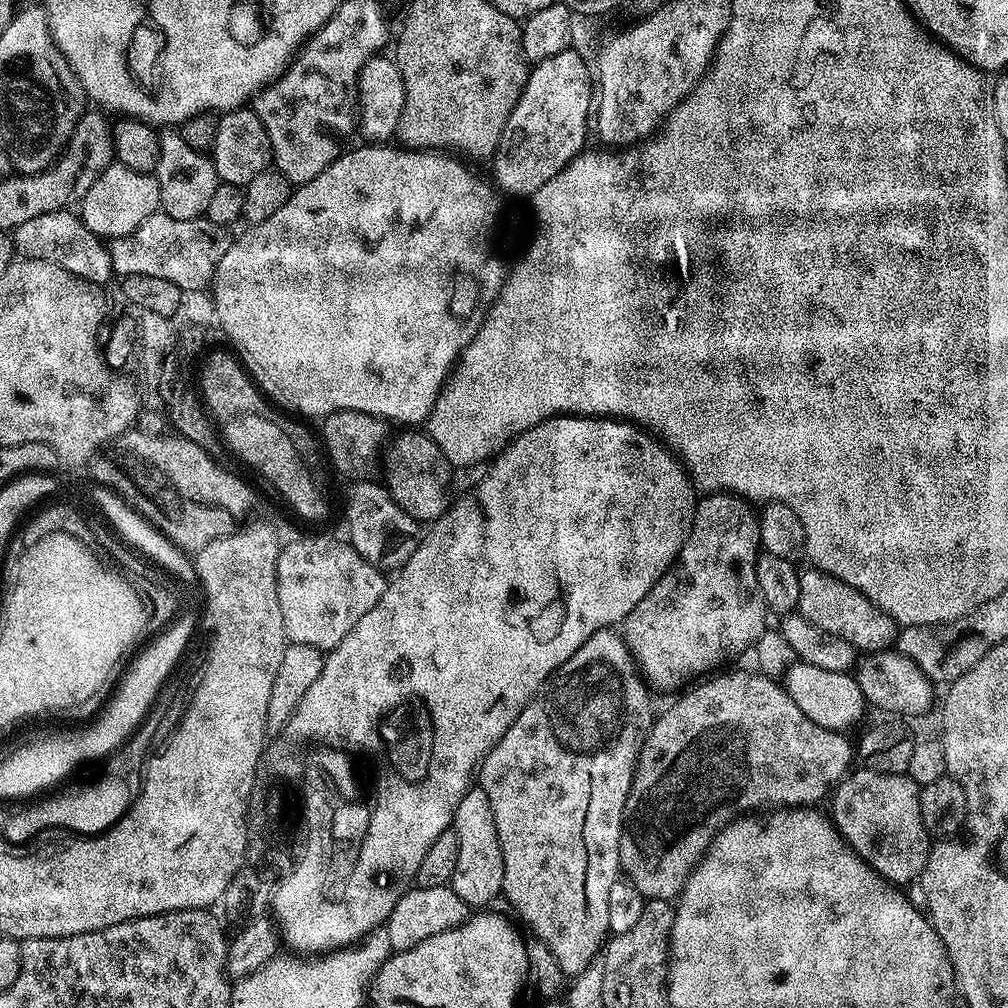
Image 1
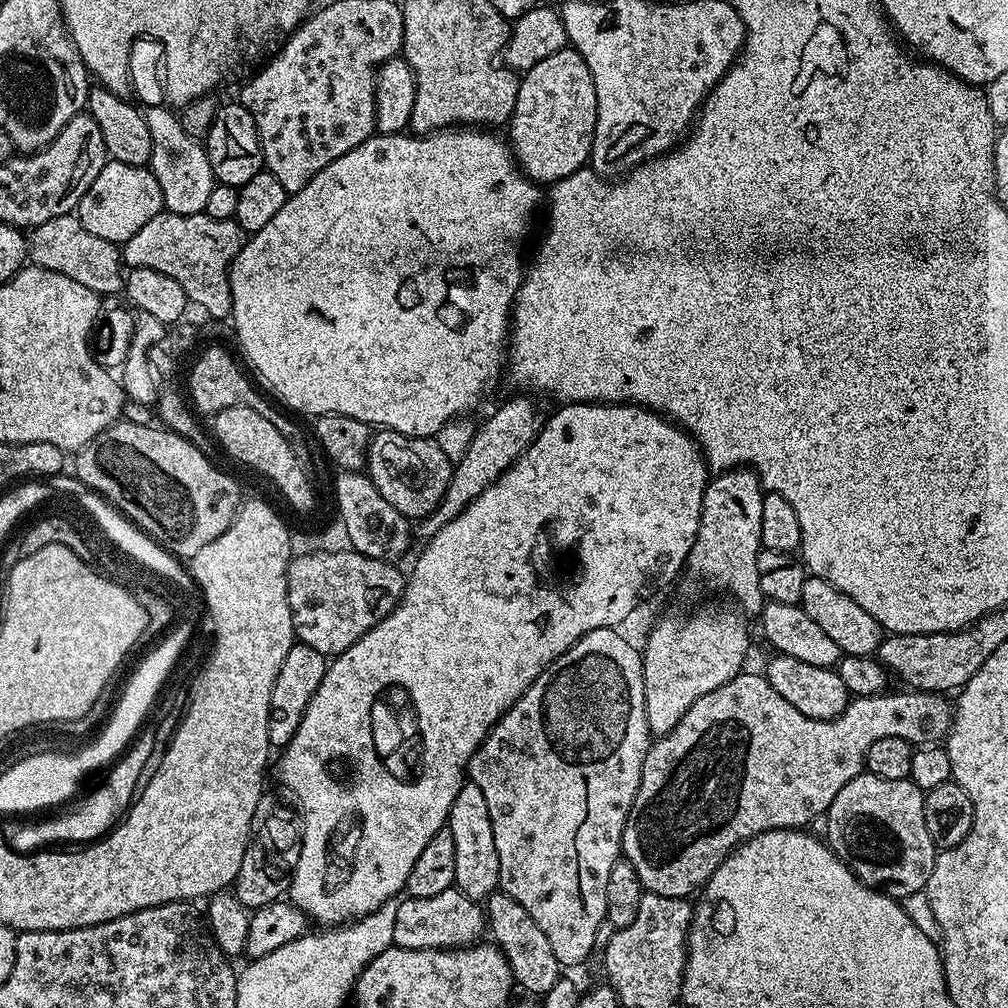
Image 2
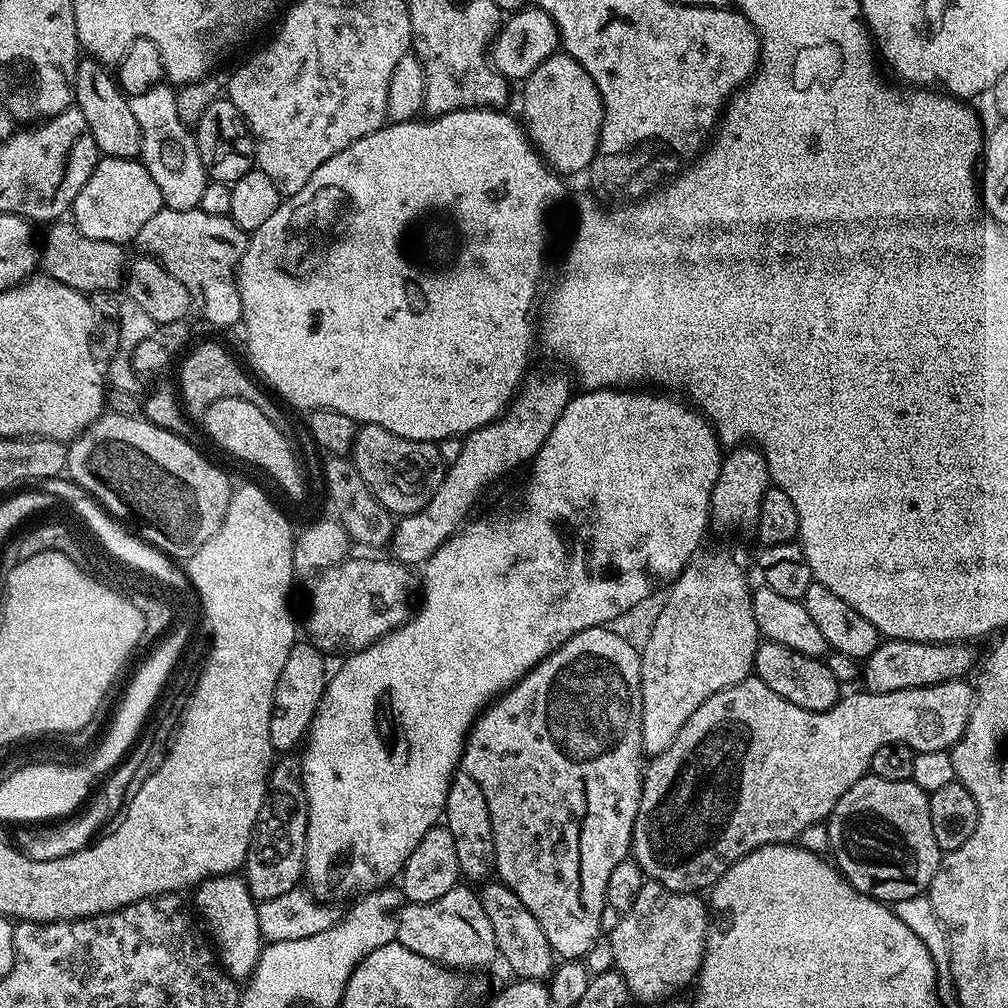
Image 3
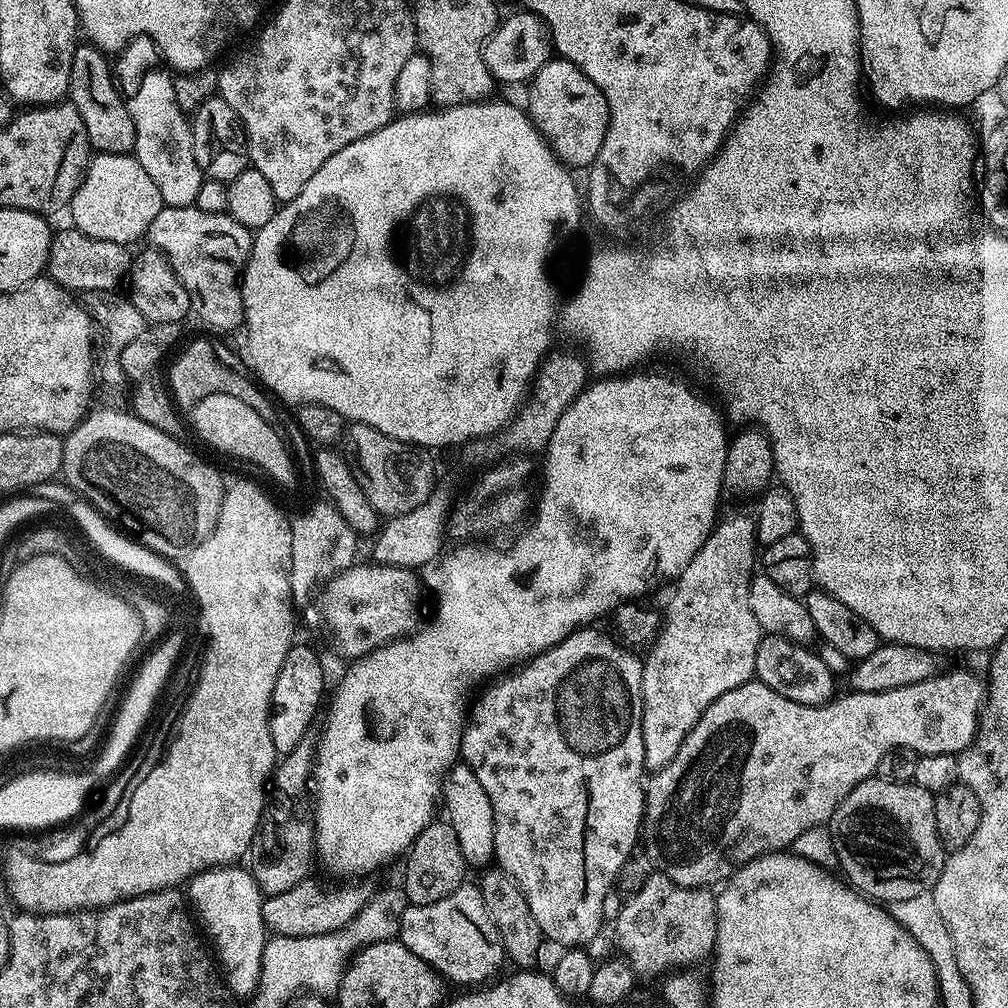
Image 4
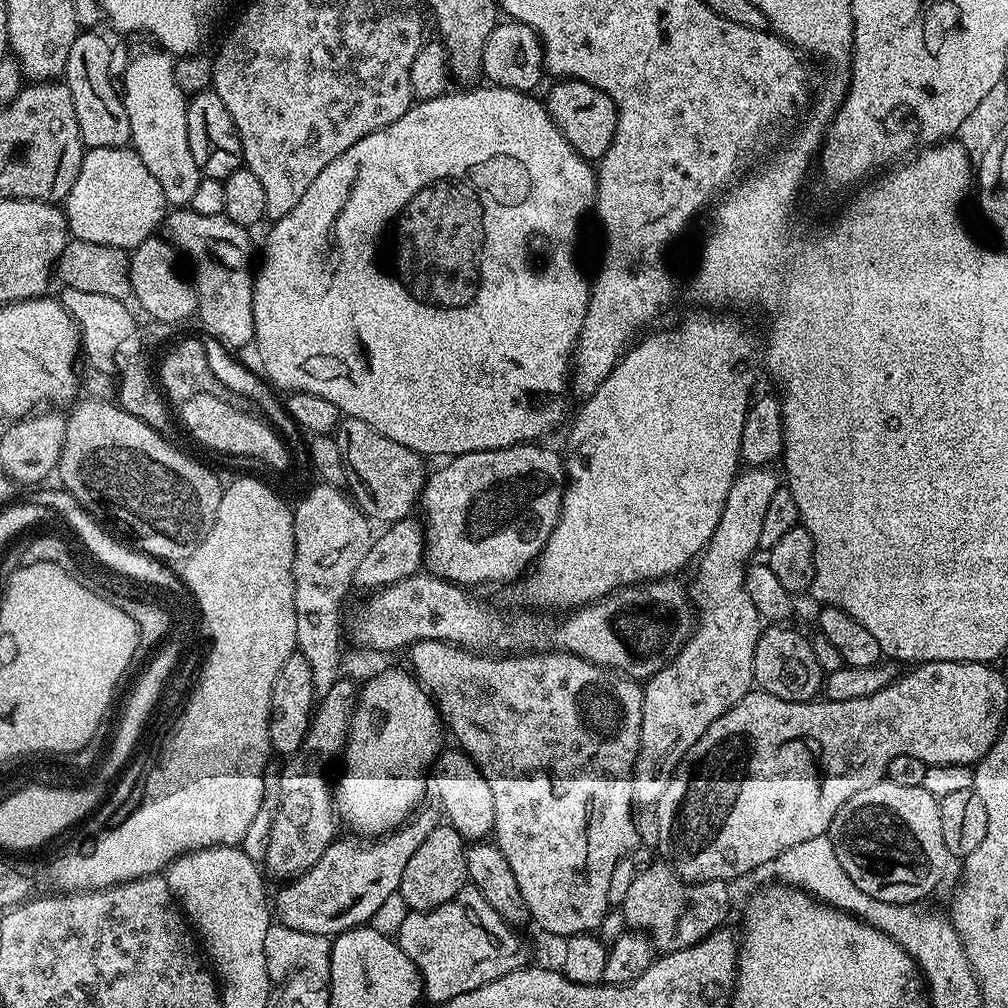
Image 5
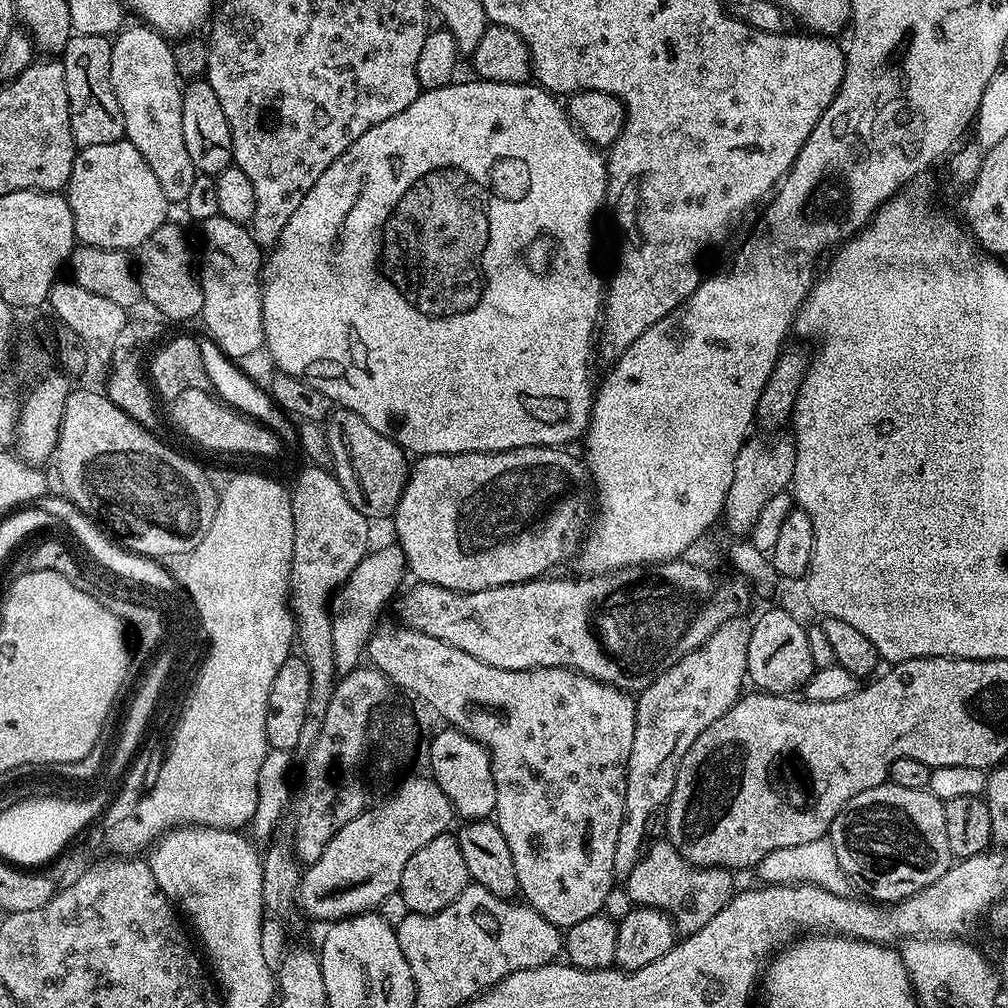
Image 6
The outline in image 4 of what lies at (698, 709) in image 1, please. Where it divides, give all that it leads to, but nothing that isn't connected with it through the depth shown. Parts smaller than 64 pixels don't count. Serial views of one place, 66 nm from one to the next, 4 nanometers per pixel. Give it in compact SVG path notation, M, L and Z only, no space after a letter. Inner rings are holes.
M940 670L936 675L922 682L914 682L914 686L898 686L898 690L882 690L874 694L849 691L847 695L837 695L826 704L806 706L798 702L790 702L782 694L770 690L770 686L753 678L747 684L730 690L722 698L714 701L706 710L706 714L702 714L694 730L686 734L682 746L678 746L678 754L674 754L670 763L651 777L652 785L650 783L647 785L642 825L642 849L649 856L653 869L659 875L673 880L678 886L708 888L713 886L712 884L719 885L727 881L728 877L734 875L742 865L748 864L751 860L757 860L759 856L791 849L798 834L806 834L806 830L827 825L834 810L840 805L840 801L845 800L864 780L870 780L876 776L876 767L878 762L882 762L882 754L895 748L909 748L918 753L920 757L930 754L956 756L971 747L980 731L982 709L986 704L986 684L981 677L979 680L972 672Z

